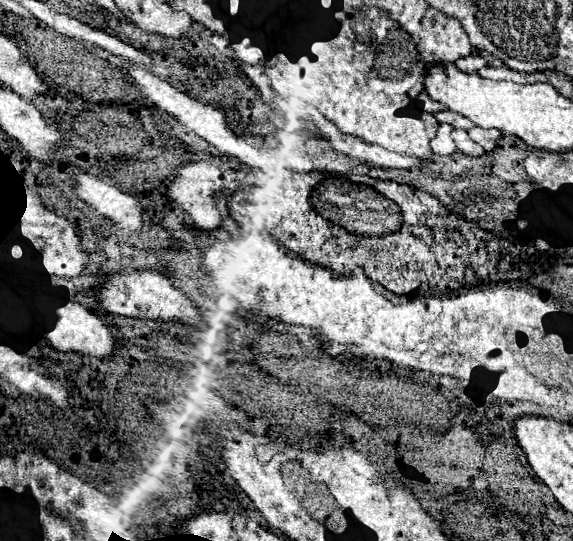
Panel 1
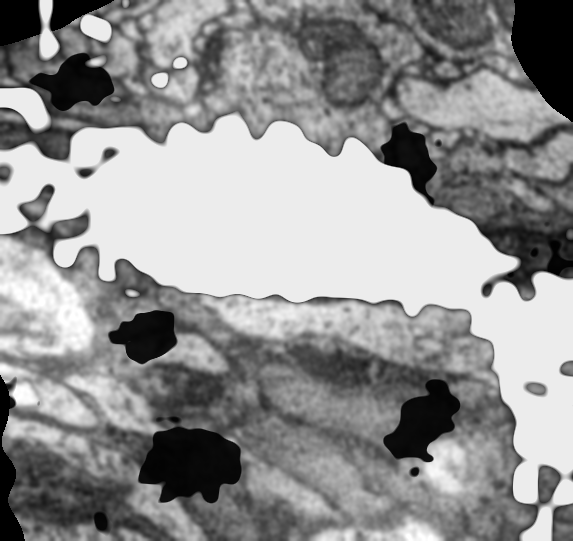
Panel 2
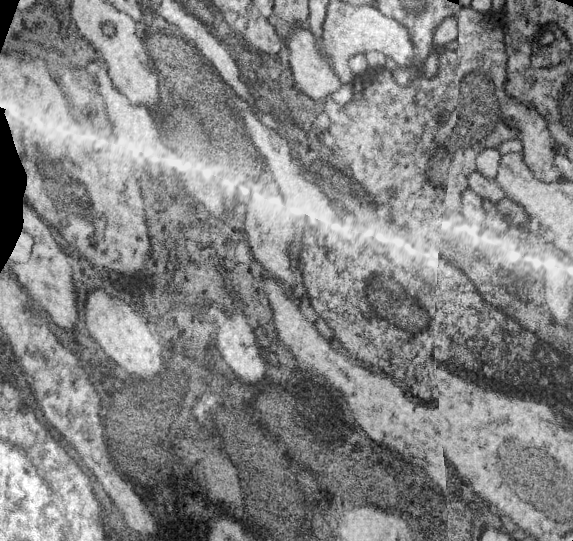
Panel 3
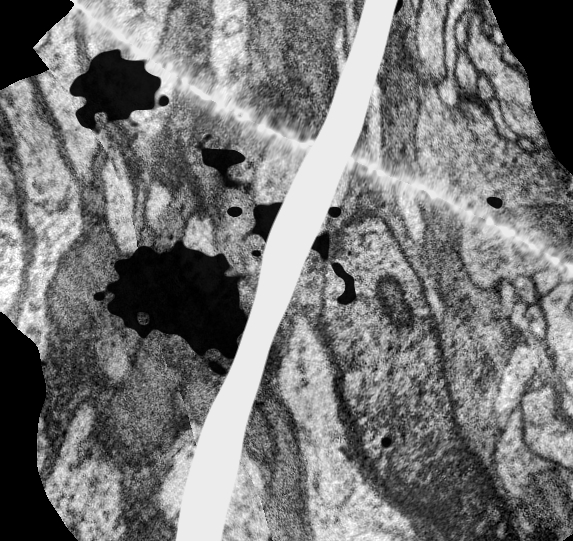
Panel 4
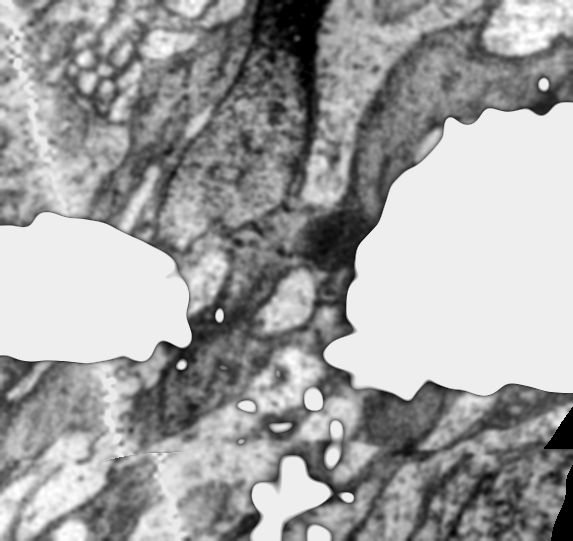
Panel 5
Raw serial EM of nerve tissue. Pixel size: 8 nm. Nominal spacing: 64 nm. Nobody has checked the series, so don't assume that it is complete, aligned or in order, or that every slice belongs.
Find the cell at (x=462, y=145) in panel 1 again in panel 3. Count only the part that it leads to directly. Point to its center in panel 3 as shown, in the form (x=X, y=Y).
(x=494, y=222)

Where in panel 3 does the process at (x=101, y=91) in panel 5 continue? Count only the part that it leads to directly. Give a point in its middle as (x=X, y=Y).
(x=487, y=189)

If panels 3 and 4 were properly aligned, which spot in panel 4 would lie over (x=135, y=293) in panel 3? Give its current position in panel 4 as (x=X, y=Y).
(x=131, y=134)

